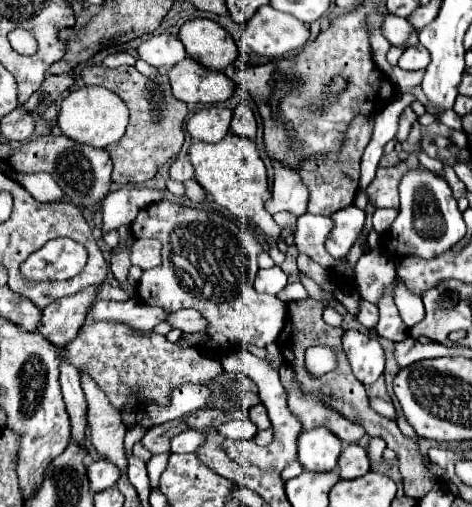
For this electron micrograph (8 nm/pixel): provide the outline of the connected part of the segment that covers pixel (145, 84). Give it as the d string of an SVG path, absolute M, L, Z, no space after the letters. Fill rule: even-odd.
M89 65L89 67L83 69L81 77L83 77L85 85L101 85L101 87L113 91L115 95L119 95L123 99L123 103L129 109L129 129L125 131L125 135L117 143L105 147L105 151L111 155L111 161L113 161L111 179L115 183L119 183L119 185L143 183L143 181L151 179L165 161L169 161L171 157L175 157L181 151L183 139L185 139L183 121L185 121L185 115L187 115L187 105L173 97L171 87L169 87L169 79L167 79L165 73L157 73L157 77L153 79L153 77L141 75L135 67L129 67L129 65L115 67L115 69L109 69L109 67L103 67L103 65Z

